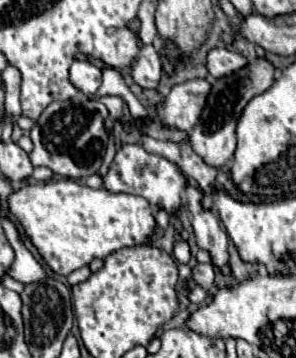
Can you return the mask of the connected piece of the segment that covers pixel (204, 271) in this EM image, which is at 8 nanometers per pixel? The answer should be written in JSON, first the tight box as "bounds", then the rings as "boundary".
{"bounds":[193,264,215,290],"boundary":[[[197,264],[193,268],[193,280],[205,288],[205,290],[211,290],[213,288],[213,278],[215,278],[215,272],[213,272],[213,266],[211,264]]]}

